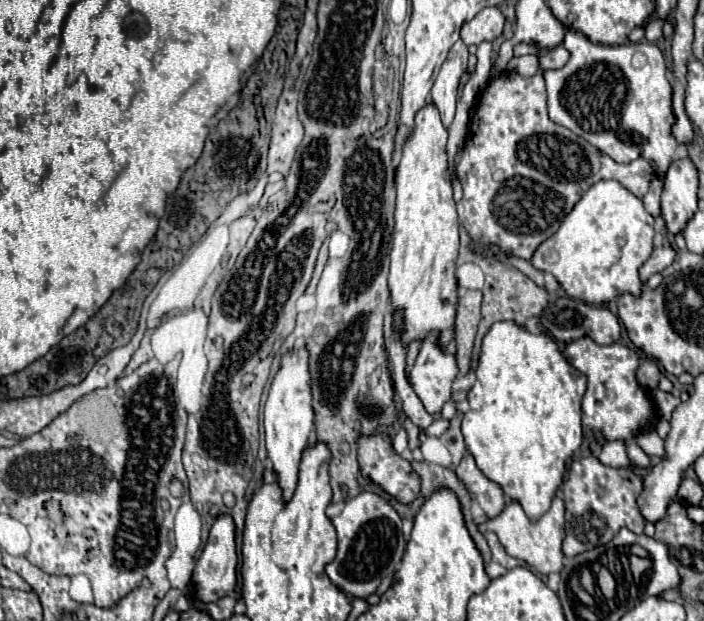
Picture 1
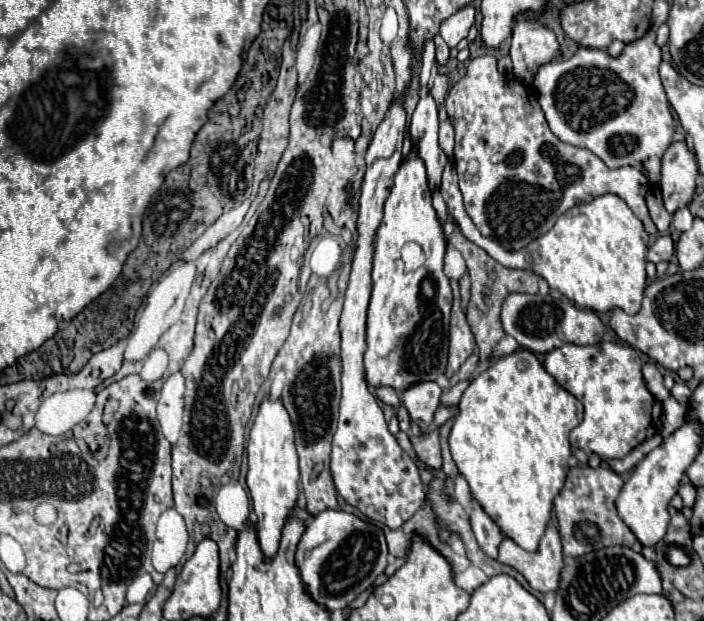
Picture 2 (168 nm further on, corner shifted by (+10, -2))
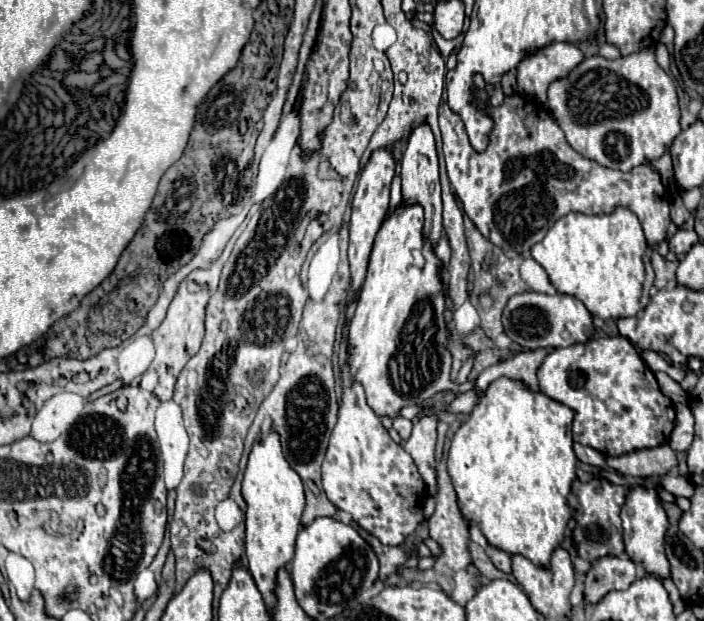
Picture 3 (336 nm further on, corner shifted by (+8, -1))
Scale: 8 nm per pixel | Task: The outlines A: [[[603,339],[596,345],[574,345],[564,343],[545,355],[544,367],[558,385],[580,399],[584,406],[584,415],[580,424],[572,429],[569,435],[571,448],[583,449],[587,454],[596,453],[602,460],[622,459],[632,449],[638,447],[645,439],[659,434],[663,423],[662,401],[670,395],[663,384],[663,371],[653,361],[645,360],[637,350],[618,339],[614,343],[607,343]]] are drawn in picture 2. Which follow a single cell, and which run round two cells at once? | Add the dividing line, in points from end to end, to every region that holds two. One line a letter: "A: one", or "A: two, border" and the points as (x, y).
A: two, border (645, 360), (641, 364), (641, 375), (645, 387), (657, 400), (661, 401)

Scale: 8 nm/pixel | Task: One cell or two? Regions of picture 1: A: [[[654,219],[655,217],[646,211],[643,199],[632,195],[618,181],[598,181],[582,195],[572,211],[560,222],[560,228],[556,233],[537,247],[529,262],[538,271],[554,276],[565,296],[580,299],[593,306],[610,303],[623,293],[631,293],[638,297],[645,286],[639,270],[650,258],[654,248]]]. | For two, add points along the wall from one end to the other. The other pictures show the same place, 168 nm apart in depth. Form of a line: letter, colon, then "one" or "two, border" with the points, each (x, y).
A: one

